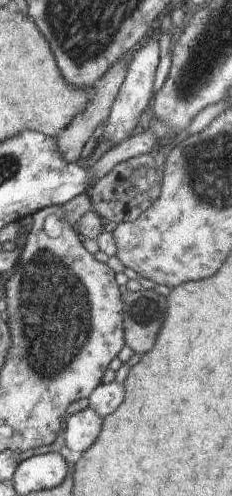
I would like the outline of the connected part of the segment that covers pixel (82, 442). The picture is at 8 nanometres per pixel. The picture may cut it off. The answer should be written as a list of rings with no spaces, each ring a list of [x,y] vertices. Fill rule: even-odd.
[[[91,406],[69,416],[65,427],[65,445],[77,457],[99,437],[103,418]]]

